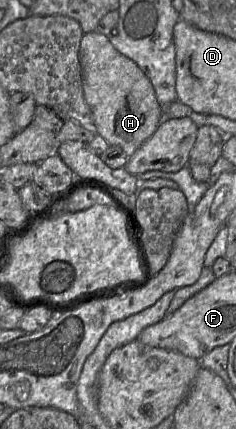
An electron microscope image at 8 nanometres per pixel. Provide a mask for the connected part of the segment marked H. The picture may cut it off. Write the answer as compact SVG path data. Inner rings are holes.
M97 31L84 33L80 43L79 60L84 99L91 110L96 134L101 136L109 146L119 147L129 158L158 129L165 118L165 107L158 102L153 85L146 74L134 61L118 52L105 35Z

